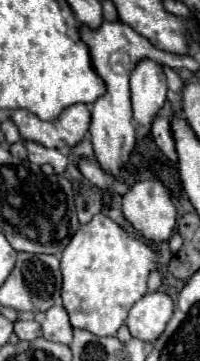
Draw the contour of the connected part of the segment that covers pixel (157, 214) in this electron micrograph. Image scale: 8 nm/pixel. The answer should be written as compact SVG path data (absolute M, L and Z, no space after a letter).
M158 179L136 181L122 195L122 213L148 241L160 243L174 233L176 207Z

